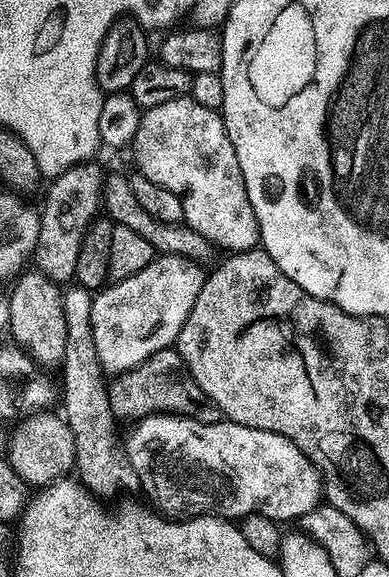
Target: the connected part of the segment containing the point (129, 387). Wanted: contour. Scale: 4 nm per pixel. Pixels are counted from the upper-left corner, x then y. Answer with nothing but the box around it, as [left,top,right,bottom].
[107,347,224,424]

